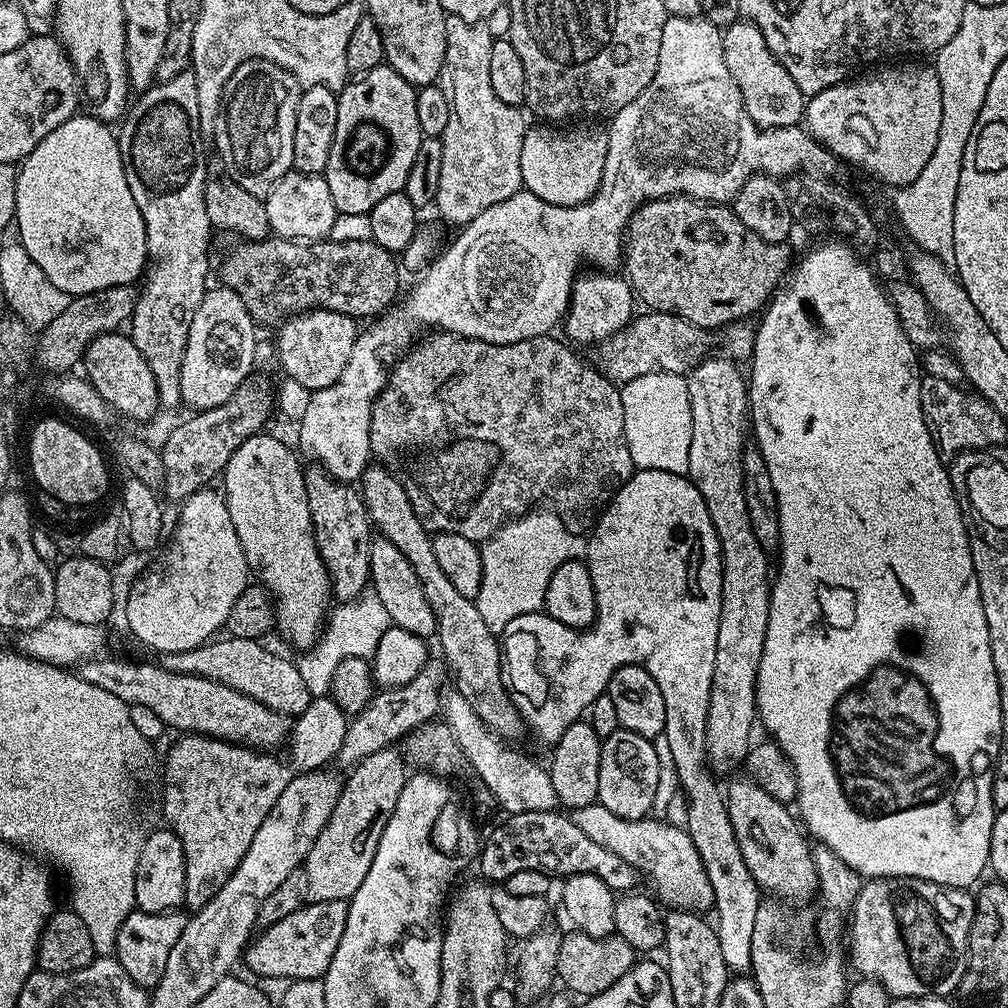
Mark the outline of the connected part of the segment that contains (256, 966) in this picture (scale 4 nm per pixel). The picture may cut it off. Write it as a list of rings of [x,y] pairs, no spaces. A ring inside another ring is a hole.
[[[347,900],[305,903],[294,910],[294,914],[282,918],[282,922],[274,922],[274,926],[263,929],[259,933],[261,936],[257,935],[247,945],[242,956],[243,963],[248,963],[253,977],[281,976],[284,982],[321,979],[330,966],[330,958],[334,958],[334,950],[338,950],[342,930],[346,930],[347,913]]]

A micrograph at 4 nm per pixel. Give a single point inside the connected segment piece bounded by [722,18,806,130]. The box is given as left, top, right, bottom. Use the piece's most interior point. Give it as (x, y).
(768, 92)

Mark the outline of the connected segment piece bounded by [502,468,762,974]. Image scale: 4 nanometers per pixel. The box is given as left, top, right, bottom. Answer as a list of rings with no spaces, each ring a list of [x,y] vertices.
[[[643,470],[633,471],[632,477],[616,491],[615,496],[608,503],[607,508],[600,513],[587,537],[588,551],[586,553],[586,563],[590,570],[590,578],[594,582],[594,594],[596,595],[596,621],[592,627],[585,628],[579,633],[577,640],[552,640],[552,628],[560,636],[572,636],[574,630],[564,623],[559,623],[557,619],[548,617],[543,611],[522,614],[514,618],[504,628],[502,633],[502,663],[506,673],[506,682],[520,682],[520,717],[524,719],[525,725],[533,732],[542,743],[547,746],[554,746],[562,738],[562,734],[570,725],[581,719],[592,707],[592,703],[604,693],[607,693],[608,683],[616,668],[621,668],[627,664],[637,664],[642,666],[658,682],[658,690],[662,690],[662,702],[666,702],[666,722],[662,735],[666,742],[670,742],[670,754],[674,754],[674,766],[678,770],[680,779],[679,787],[688,795],[688,823],[686,829],[690,838],[697,847],[698,854],[701,855],[702,866],[710,878],[710,886],[714,890],[714,927],[718,946],[722,946],[722,958],[726,962],[729,973],[744,974],[751,969],[750,962],[750,938],[754,938],[754,917],[758,915],[758,906],[762,902],[762,890],[757,887],[750,870],[746,870],[746,862],[742,858],[742,852],[738,850],[738,842],[734,838],[734,826],[728,817],[728,805],[725,793],[722,788],[716,785],[717,777],[714,775],[708,762],[708,747],[706,746],[706,730],[708,729],[708,711],[710,710],[710,686],[714,678],[714,654],[717,649],[717,637],[720,615],[722,614],[722,576],[723,562],[721,560],[721,547],[718,534],[715,532],[714,522],[711,521],[710,512],[707,510],[706,502],[703,501],[702,494],[699,493],[695,485],[688,476],[670,474],[662,470]]]

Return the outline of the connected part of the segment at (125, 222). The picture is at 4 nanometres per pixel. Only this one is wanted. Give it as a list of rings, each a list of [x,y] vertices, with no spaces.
[[[91,114],[71,116],[24,157],[18,168],[18,206],[14,221],[15,231],[20,231],[18,242],[42,266],[42,274],[69,297],[110,286],[135,285],[145,275],[149,263],[146,226],[128,185],[122,144],[112,137],[108,128],[111,127],[105,121]]]

